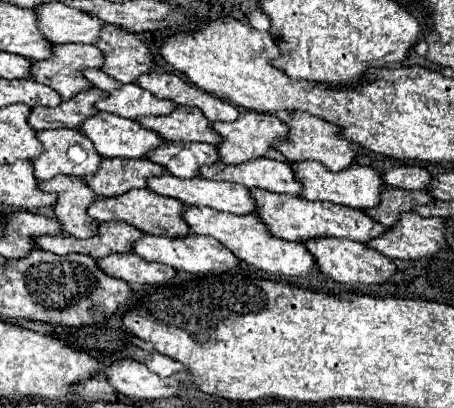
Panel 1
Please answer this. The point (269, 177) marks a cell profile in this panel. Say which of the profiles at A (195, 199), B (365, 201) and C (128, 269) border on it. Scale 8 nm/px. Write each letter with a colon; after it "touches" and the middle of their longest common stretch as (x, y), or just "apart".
A: touches (221, 180)
B: touches (295, 178)
C: apart

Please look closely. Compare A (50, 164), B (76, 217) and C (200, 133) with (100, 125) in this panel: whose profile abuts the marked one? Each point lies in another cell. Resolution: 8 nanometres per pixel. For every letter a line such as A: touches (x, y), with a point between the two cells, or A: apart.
A: touches (90, 142)
B: apart
C: touches (149, 130)

